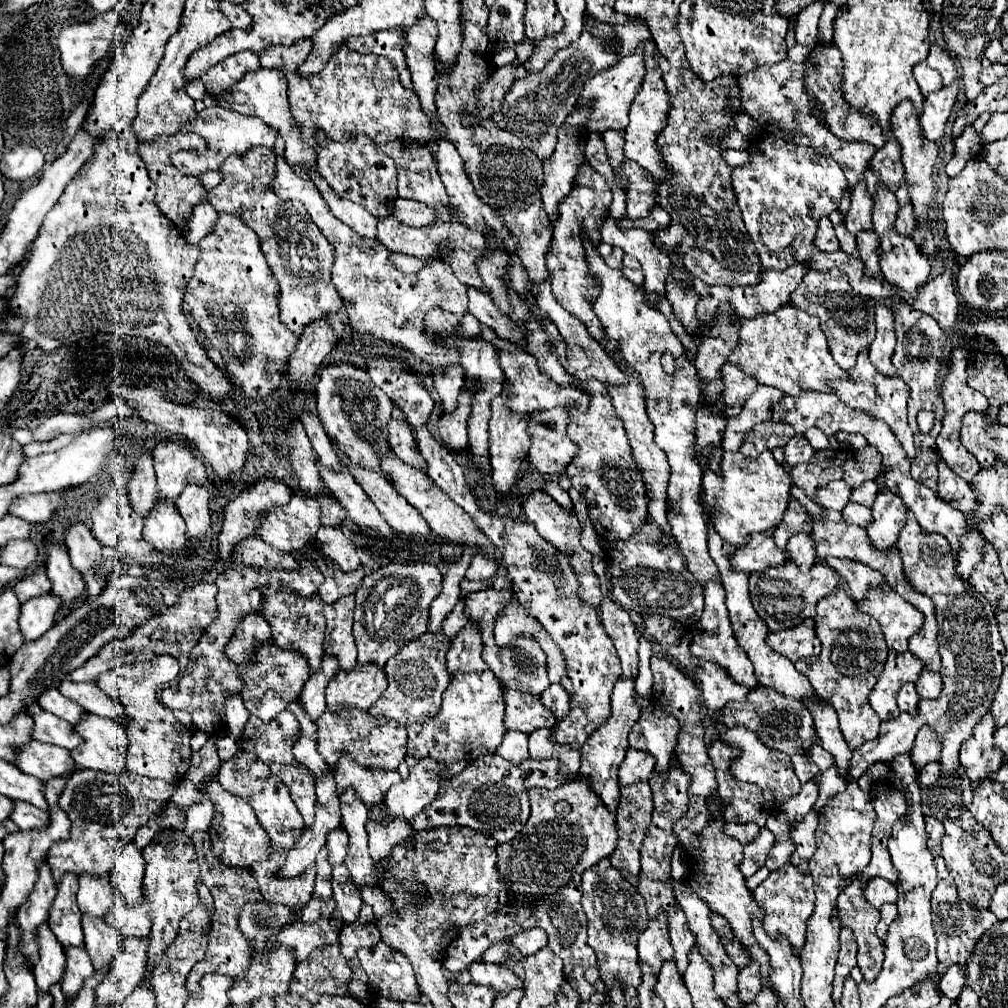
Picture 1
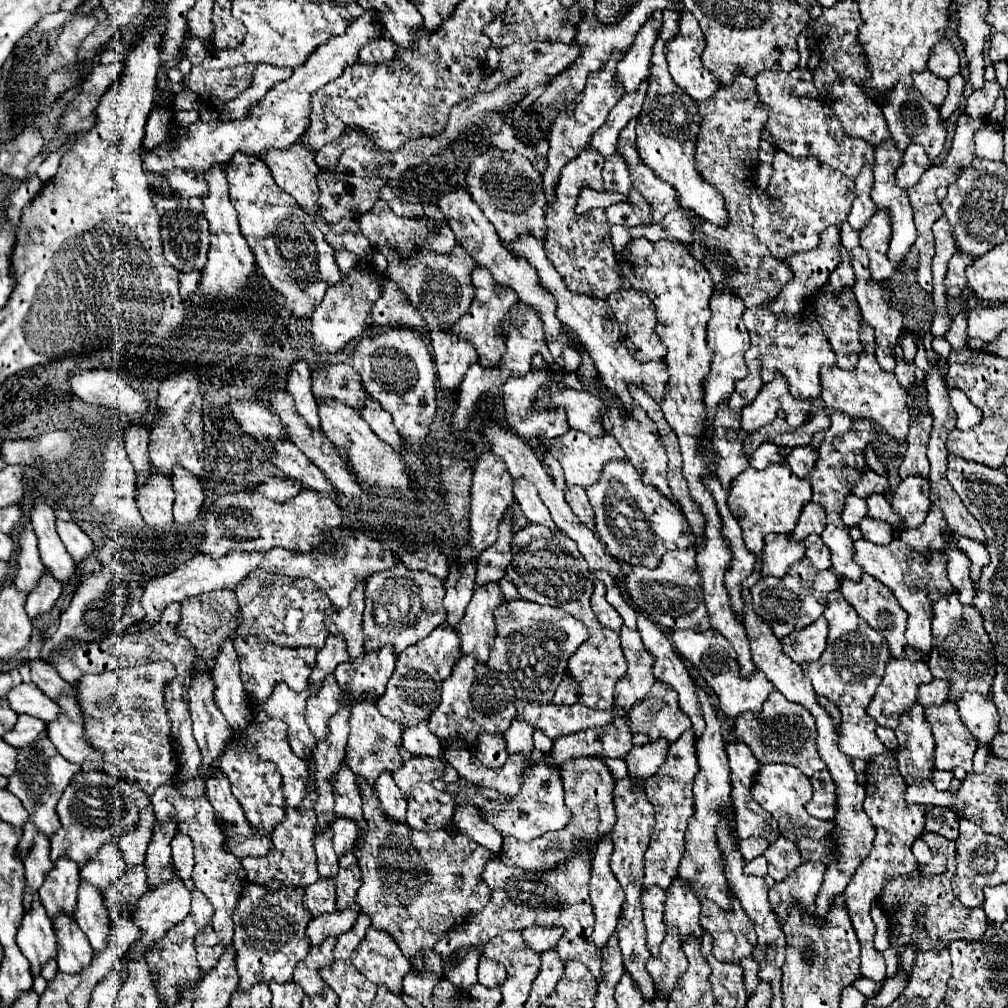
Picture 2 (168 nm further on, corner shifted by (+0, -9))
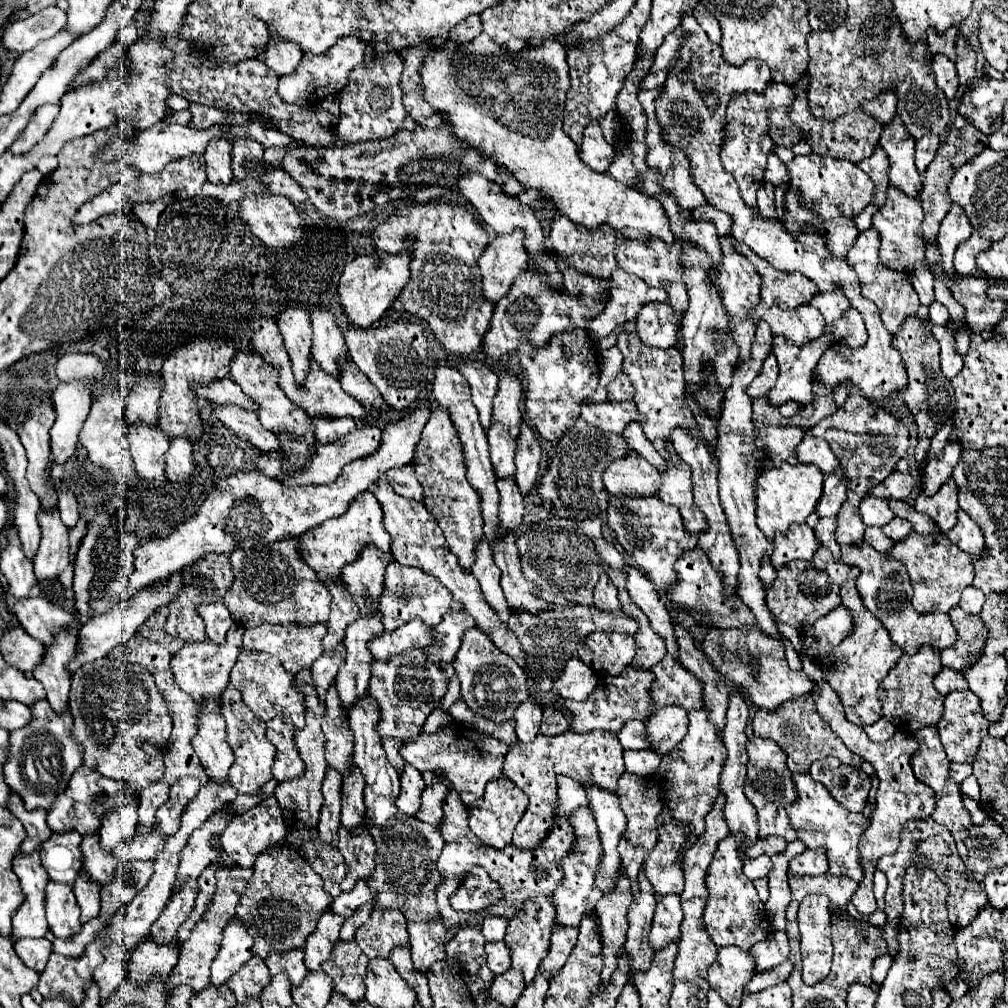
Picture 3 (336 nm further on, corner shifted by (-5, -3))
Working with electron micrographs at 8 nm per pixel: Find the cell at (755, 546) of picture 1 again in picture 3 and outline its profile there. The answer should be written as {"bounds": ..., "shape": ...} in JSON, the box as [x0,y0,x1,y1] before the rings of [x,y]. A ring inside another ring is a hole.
{"bounds":[771,524,819,568],"shape":[[[791,524],[787,532],[777,532],[773,544],[775,544],[775,550],[771,554],[773,568],[781,568],[783,564],[797,558],[811,560],[819,548],[813,528],[809,528],[807,524]]]}

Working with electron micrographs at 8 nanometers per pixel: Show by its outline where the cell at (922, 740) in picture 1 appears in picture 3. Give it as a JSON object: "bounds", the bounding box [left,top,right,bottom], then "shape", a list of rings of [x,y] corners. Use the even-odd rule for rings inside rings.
{"bounds":[937,690,989,764],"shape":[[[961,690],[961,692],[951,692],[943,700],[943,716],[937,722],[937,730],[941,736],[941,744],[945,748],[945,754],[949,756],[951,762],[965,762],[973,764],[977,748],[981,740],[987,736],[989,722],[983,718],[981,708],[979,708],[979,698],[971,690]]]}

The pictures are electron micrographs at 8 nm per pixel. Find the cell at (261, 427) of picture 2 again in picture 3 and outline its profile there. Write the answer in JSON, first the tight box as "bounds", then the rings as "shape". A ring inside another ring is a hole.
{"bounds":[197,378,259,412],"shape":[[[217,378],[215,384],[197,388],[197,394],[213,400],[215,404],[237,404],[237,408],[247,408],[247,412],[259,412],[259,404],[255,404],[231,378]]]}

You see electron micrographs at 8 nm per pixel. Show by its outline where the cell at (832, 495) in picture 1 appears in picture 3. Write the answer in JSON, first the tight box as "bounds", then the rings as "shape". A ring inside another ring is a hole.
{"bounds":[859,496,893,526],"shape":[[[865,496],[859,506],[859,514],[865,526],[883,526],[893,518],[893,512],[887,506],[887,500],[879,500],[875,496]]]}

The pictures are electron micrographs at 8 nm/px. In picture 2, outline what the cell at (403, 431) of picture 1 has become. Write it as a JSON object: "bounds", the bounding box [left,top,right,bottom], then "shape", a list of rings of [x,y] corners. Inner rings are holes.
{"bounds":[360,398,402,452],"shape":[[[366,398],[364,402],[364,408],[360,410],[360,416],[368,422],[368,426],[374,430],[374,434],[388,442],[396,452],[400,452],[400,446],[402,446],[402,438],[396,430],[396,426],[392,424],[392,418],[386,410],[382,410],[382,406],[378,406],[378,402],[374,398]]]}

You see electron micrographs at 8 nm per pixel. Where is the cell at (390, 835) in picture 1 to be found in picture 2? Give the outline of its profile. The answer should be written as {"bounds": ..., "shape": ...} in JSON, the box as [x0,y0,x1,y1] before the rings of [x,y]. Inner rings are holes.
{"bounds":[376,770,406,822],"shape":[[[388,770],[380,774],[380,778],[376,780],[376,786],[378,786],[378,796],[386,814],[390,814],[390,818],[396,818],[398,822],[404,822],[406,820],[406,794],[396,786]]]}

